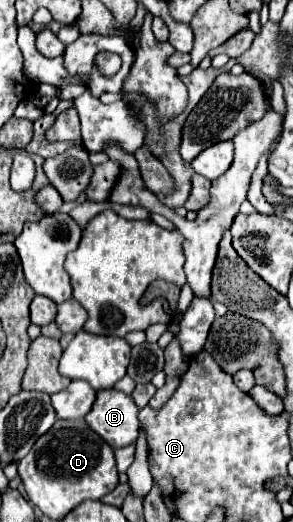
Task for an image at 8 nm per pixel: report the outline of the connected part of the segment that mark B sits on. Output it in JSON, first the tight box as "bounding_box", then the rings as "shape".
{"bounding_box":[86,389,138,449],"shape":[[[104,389],[98,391],[94,407],[86,415],[86,423],[112,449],[120,449],[134,443],[138,437],[138,407],[126,393],[116,389]]]}

